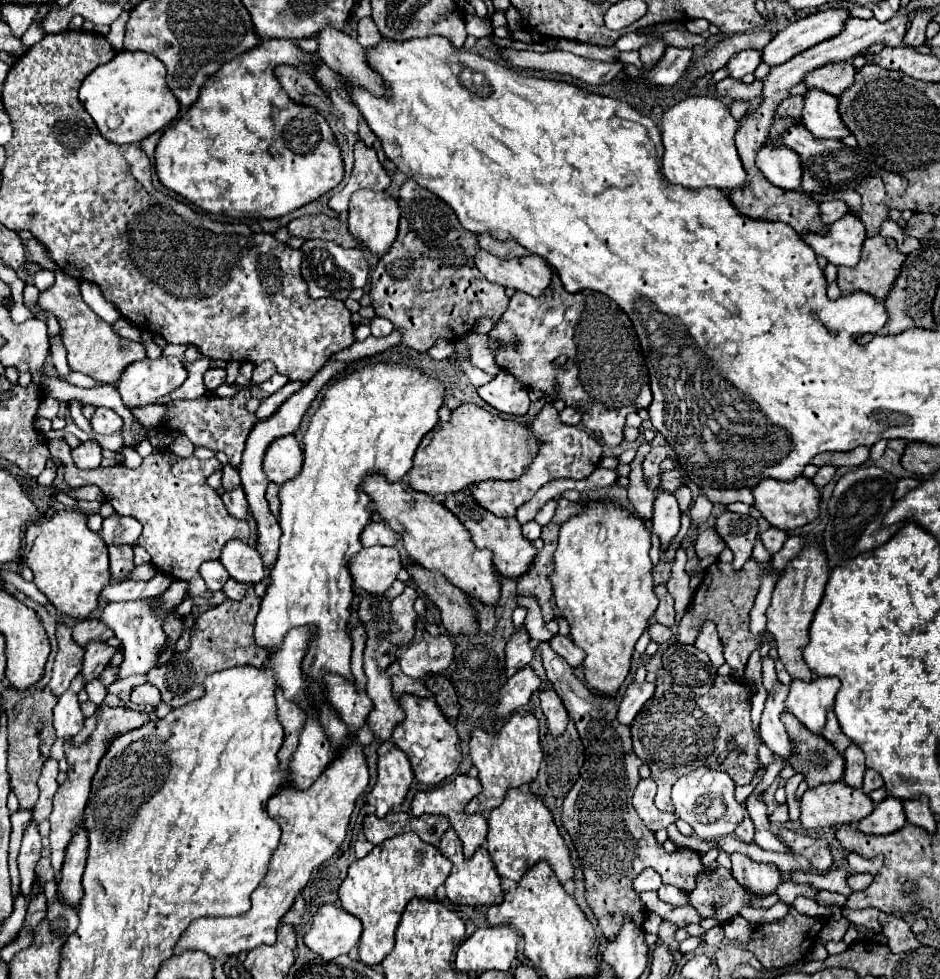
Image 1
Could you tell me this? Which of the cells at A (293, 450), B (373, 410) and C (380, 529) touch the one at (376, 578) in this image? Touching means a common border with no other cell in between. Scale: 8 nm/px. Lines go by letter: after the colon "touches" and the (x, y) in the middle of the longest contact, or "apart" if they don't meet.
A: apart
B: touches (348, 567)
C: touches (379, 545)

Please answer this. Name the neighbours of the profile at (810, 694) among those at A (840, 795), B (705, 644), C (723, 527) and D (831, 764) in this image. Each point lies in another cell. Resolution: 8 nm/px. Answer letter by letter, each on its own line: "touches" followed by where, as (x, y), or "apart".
A: apart
B: apart
C: apart
D: touches (802, 723)

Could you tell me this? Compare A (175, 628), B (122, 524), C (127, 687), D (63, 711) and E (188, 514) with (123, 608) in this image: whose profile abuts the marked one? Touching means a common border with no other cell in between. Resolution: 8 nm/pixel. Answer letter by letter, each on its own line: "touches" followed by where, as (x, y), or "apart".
A: touches (164, 630)
B: apart
C: touches (131, 675)
D: apart
E: touches (186, 581)

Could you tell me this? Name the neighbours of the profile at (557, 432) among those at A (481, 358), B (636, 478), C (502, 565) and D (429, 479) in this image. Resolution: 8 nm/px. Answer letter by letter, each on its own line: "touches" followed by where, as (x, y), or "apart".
A: apart
B: apart
C: touches (484, 508)
D: touches (521, 471)

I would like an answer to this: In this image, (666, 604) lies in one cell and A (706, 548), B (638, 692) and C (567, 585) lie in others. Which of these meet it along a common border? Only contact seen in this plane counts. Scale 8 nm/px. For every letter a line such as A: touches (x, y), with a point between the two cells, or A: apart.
A: apart
B: apart
C: touches (657, 605)

